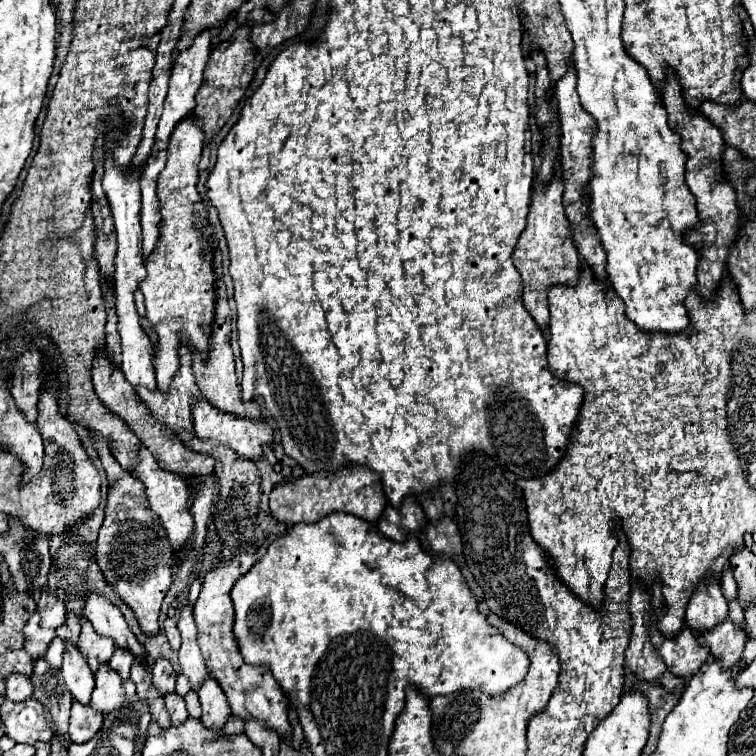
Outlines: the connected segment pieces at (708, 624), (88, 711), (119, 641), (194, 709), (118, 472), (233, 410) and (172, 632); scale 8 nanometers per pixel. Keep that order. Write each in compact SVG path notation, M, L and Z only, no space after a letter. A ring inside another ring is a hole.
M704 580L704 584L700 584L700 588L696 588L696 592L692 594L692 600L688 602L688 608L686 608L688 628L696 634L704 634L704 632L712 630L714 626L718 626L720 622L724 622L726 618L728 618L728 602L722 596L720 582L718 580Z
M76 700L72 702L72 712L70 712L70 740L76 744L84 744L88 740L92 740L98 730L102 726L100 716L96 716L96 712L92 712L92 708L82 708L82 704L76 704Z
M88 596L88 604L84 604L84 618L92 622L94 630L100 636L112 638L114 646L132 652L134 658L142 662L146 660L146 652L136 636L130 632L122 612L108 600L104 600L104 596Z
M188 692L184 700L186 700L188 714L190 714L192 718L198 718L198 716L202 714L202 710L200 710L200 702L198 702L198 696L196 696L196 692Z
M96 436L96 450L110 482L106 498L106 516L98 534L96 562L110 588L136 614L140 630L146 636L156 636L160 606L172 584L174 550L166 538L166 530L160 524L160 518L156 518L156 512L152 512L148 504L144 484L136 480L128 470L120 468L120 464L108 450L108 444L100 436Z
M220 284L220 304L216 306L216 328L212 334L212 356L208 356L208 364L200 364L196 356L192 356L192 374L196 378L196 384L202 392L202 396L216 406L222 412L228 412L238 418L250 418L250 420L262 420L262 408L258 404L244 404L240 400L240 384L236 380L234 372L234 354L230 348L230 332L232 332L232 316L226 300L226 288Z
M166 618L166 622L164 622L164 632L166 632L166 636L168 636L168 642L170 642L172 650L178 650L178 648L180 648L180 632L178 632L178 628L176 628L176 622L170 620L170 618Z

